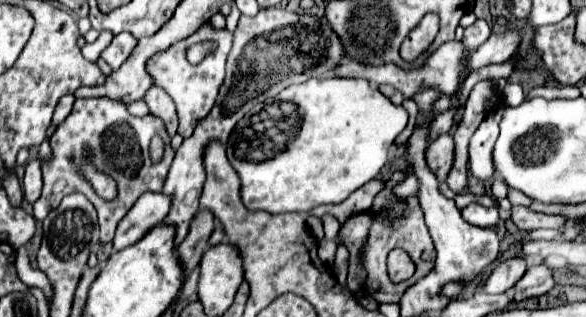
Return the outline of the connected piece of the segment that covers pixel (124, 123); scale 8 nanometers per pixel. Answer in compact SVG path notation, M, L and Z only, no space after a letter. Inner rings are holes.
M75 100L71 114L57 126L55 134L51 136L51 158L41 160L43 170L43 192L39 200L33 204L33 216L37 220L43 220L51 210L55 210L61 200L67 194L81 192L85 194L99 214L99 226L101 226L101 240L99 244L107 244L113 240L115 228L119 220L129 212L129 208L137 202L137 198L145 192L161 192L163 182L167 178L171 160L175 152L169 146L171 138L167 136L163 122L151 114L143 118L135 118L127 112L125 104L119 104L119 100ZM153 136L161 136L165 142L165 152L159 162L153 162L149 156L149 142ZM83 144L91 144L93 160L99 170L111 174L119 184L119 196L113 202L105 202L99 198L93 188L77 176L77 160L83 156Z

